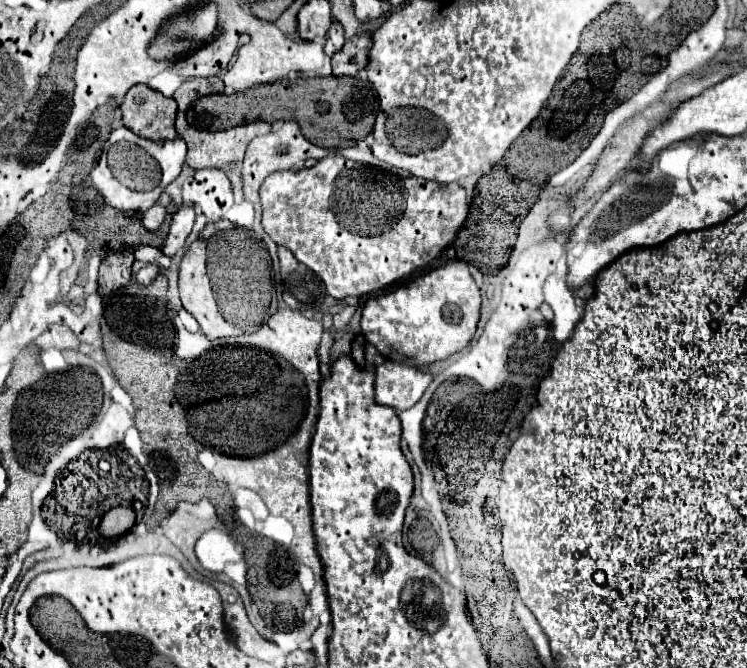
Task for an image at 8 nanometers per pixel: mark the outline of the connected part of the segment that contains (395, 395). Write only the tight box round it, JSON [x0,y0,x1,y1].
[376,362,432,410]

